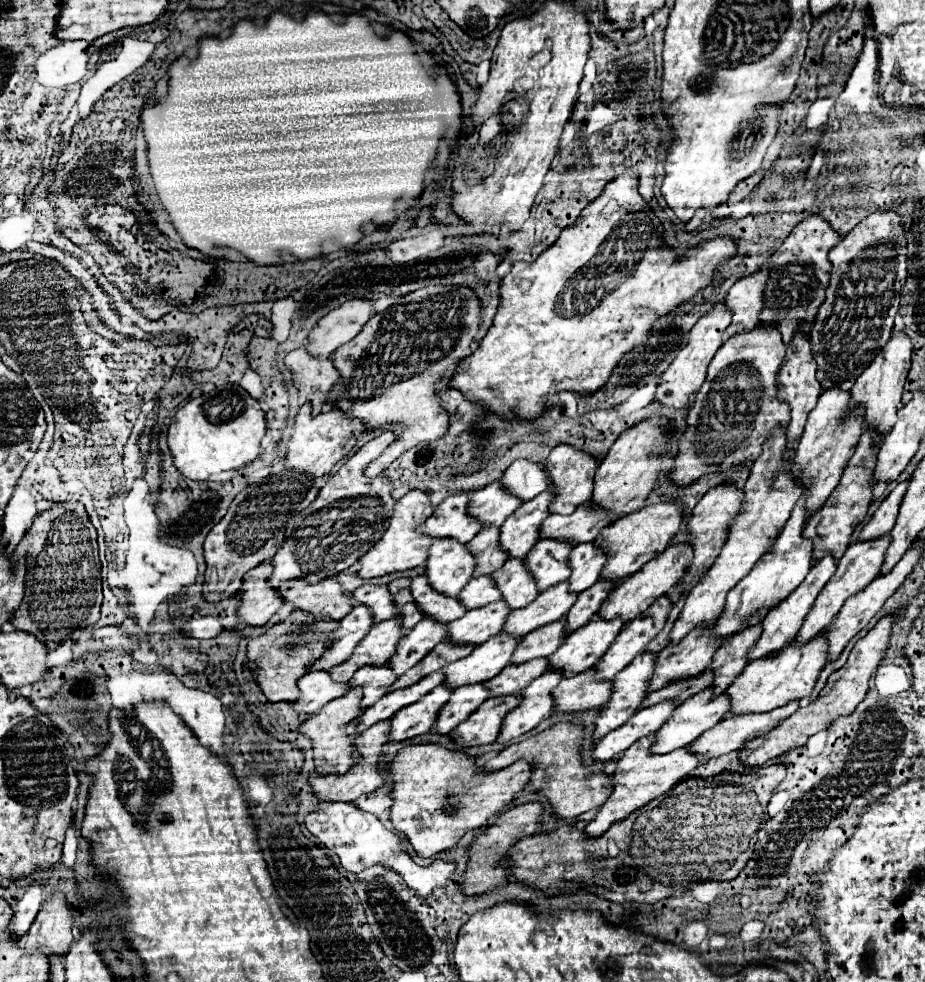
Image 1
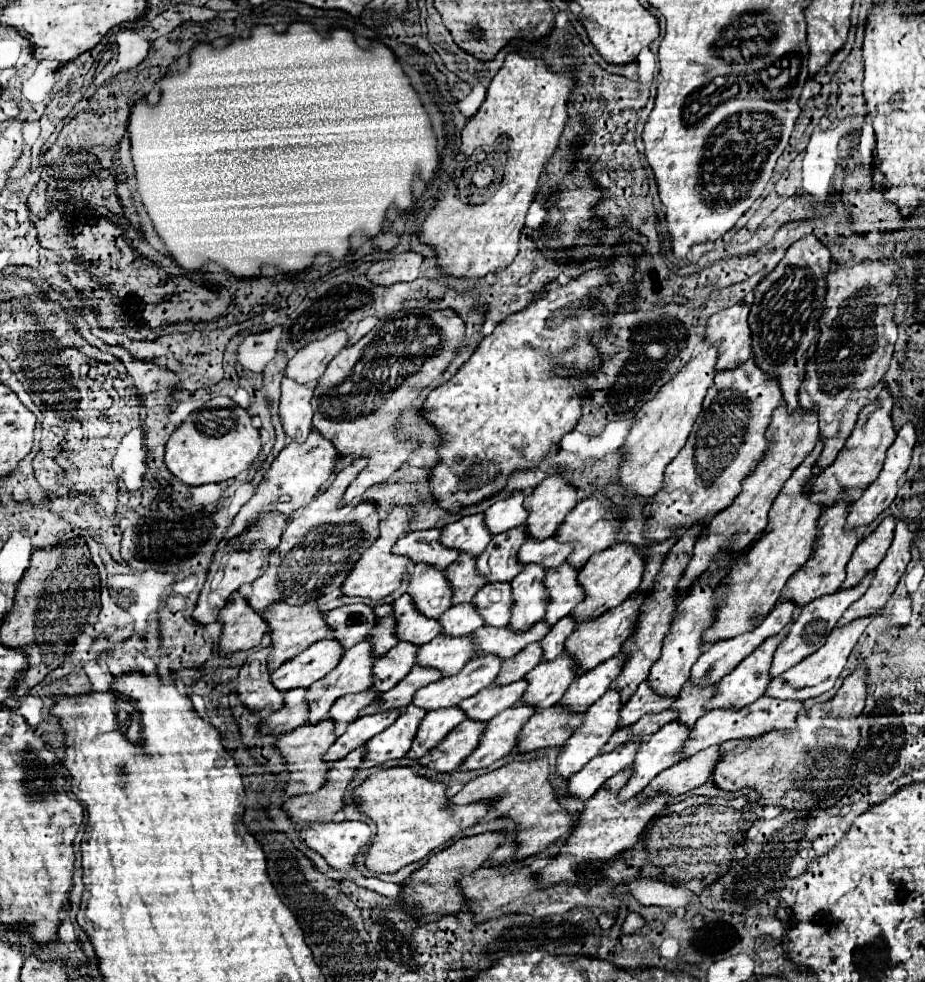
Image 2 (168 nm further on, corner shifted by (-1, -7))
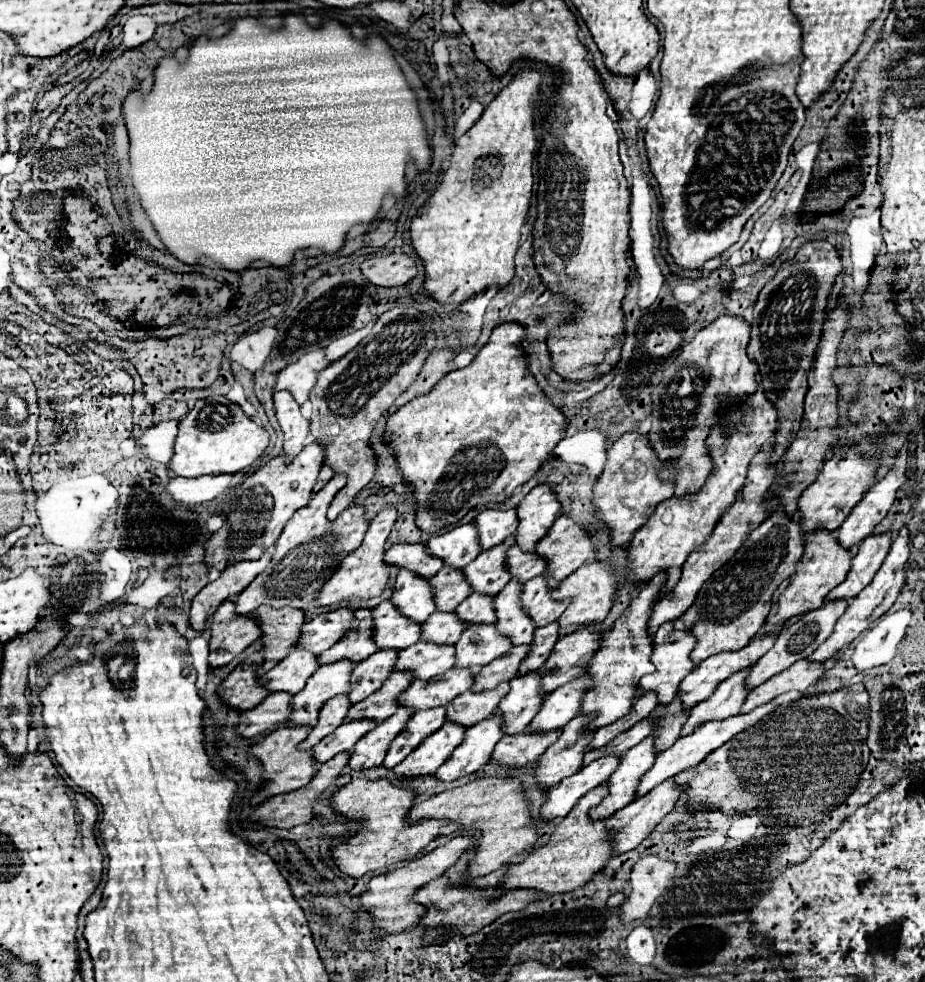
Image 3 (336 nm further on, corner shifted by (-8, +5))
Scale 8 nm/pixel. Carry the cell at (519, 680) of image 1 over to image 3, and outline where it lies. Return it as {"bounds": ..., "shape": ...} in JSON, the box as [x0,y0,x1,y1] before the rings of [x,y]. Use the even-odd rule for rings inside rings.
{"bounds":[448,683,510,727],"shape":[[[500,683],[488,691],[464,691],[452,703],[448,703],[448,721],[456,721],[464,727],[472,727],[472,723],[480,723],[488,715],[498,709],[500,699],[510,691],[510,683]]]}

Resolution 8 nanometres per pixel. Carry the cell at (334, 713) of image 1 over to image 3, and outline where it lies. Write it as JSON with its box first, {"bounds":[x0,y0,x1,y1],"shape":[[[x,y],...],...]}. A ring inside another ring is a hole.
{"bounds":[252,725,316,797],"shape":[[[280,725],[272,733],[268,733],[264,739],[252,745],[252,755],[258,757],[264,765],[264,787],[262,795],[272,797],[278,793],[288,793],[294,789],[300,789],[312,781],[312,775],[316,773],[316,759],[312,749],[300,749],[298,745],[306,739],[312,727],[308,725]]]}

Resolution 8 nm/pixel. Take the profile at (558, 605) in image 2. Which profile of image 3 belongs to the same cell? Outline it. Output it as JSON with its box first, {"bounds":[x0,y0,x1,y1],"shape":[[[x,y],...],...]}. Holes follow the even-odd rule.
{"bounds":[522,573,570,627],"shape":[[[544,573],[530,579],[524,587],[524,595],[522,595],[524,609],[528,611],[528,615],[532,615],[532,619],[536,619],[538,627],[556,621],[570,605],[568,599],[562,601],[552,599],[552,591],[554,589],[548,585],[548,577]]]}

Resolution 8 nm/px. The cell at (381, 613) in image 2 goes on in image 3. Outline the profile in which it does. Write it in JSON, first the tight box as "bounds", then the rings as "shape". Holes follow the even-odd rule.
{"bounds":[320,609,378,665],"shape":[[[358,609],[356,611],[356,621],[348,635],[340,639],[334,647],[328,651],[320,653],[320,665],[324,663],[334,663],[336,659],[352,659],[352,661],[364,661],[370,657],[378,647],[374,641],[374,629],[372,629],[372,609]]]}

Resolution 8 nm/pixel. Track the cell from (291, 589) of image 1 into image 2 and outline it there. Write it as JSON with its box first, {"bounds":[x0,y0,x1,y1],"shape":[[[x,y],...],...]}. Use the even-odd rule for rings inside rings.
{"bounds":[261,601,331,671],"shape":[[[279,601],[279,603],[269,605],[265,611],[261,611],[261,617],[269,625],[269,635],[271,635],[271,645],[273,645],[273,650],[268,657],[268,666],[271,671],[279,668],[287,659],[305,651],[309,645],[331,635],[331,629],[327,627],[315,601],[309,601],[299,607],[291,607],[287,603]]]}

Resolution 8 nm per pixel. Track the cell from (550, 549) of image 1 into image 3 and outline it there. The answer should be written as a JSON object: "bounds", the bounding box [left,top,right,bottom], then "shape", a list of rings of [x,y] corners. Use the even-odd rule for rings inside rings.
{"bounds":[496,577,534,645],"shape":[[[512,577],[510,583],[496,595],[496,627],[512,639],[514,645],[532,643],[534,639],[534,619],[524,611],[520,595],[524,593],[524,583],[518,577]]]}

